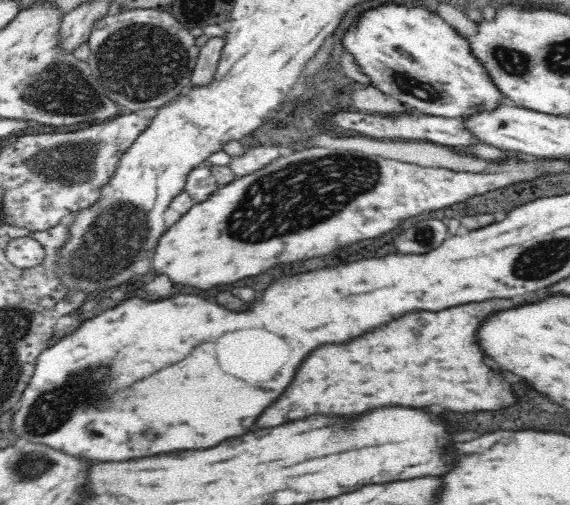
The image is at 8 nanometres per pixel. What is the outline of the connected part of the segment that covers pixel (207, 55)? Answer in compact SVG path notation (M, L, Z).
M212 37L200 48L200 56L198 56L196 66L192 70L189 87L200 88L200 86L210 86L214 82L224 45L224 38Z

